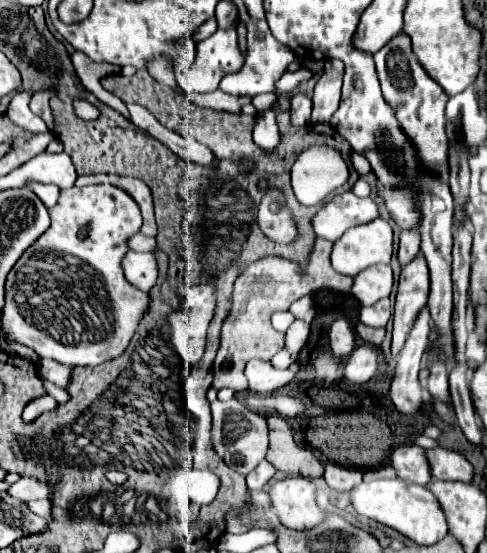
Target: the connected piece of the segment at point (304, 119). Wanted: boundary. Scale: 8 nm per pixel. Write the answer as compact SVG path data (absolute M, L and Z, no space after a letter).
M296 94L292 98L290 108L290 124L292 126L306 126L310 124L310 112L312 112L312 100L304 94Z

